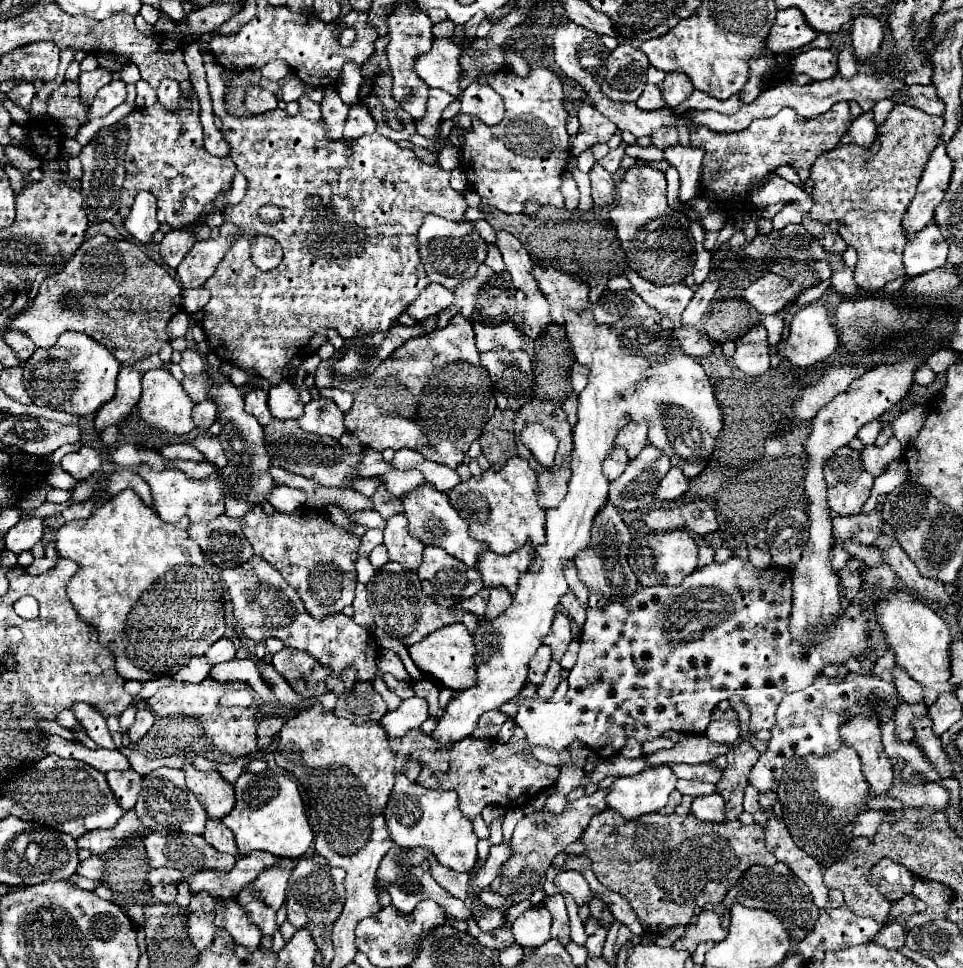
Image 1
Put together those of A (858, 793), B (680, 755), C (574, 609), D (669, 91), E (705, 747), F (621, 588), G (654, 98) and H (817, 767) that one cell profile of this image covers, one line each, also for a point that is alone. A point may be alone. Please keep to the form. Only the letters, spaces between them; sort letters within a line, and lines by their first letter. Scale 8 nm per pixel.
A H
B E
C
D
F
G

